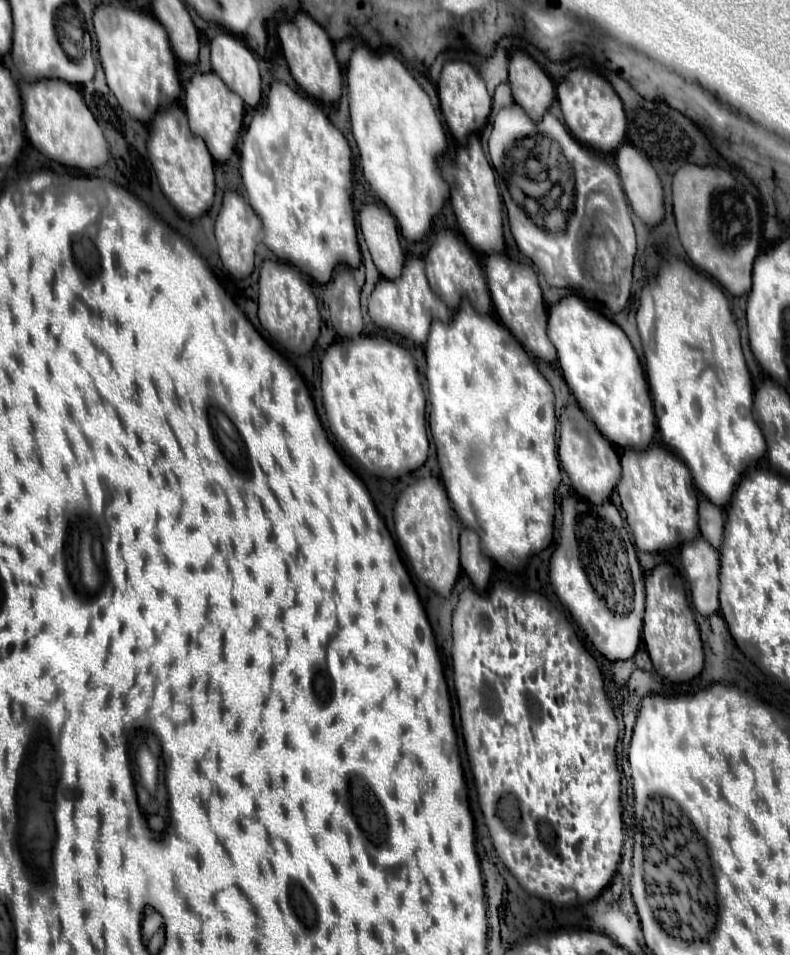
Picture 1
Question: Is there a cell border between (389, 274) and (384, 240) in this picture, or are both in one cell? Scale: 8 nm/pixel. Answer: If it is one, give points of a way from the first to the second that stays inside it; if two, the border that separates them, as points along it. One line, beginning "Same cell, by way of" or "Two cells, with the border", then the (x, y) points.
Same cell, by way of (390, 257)

